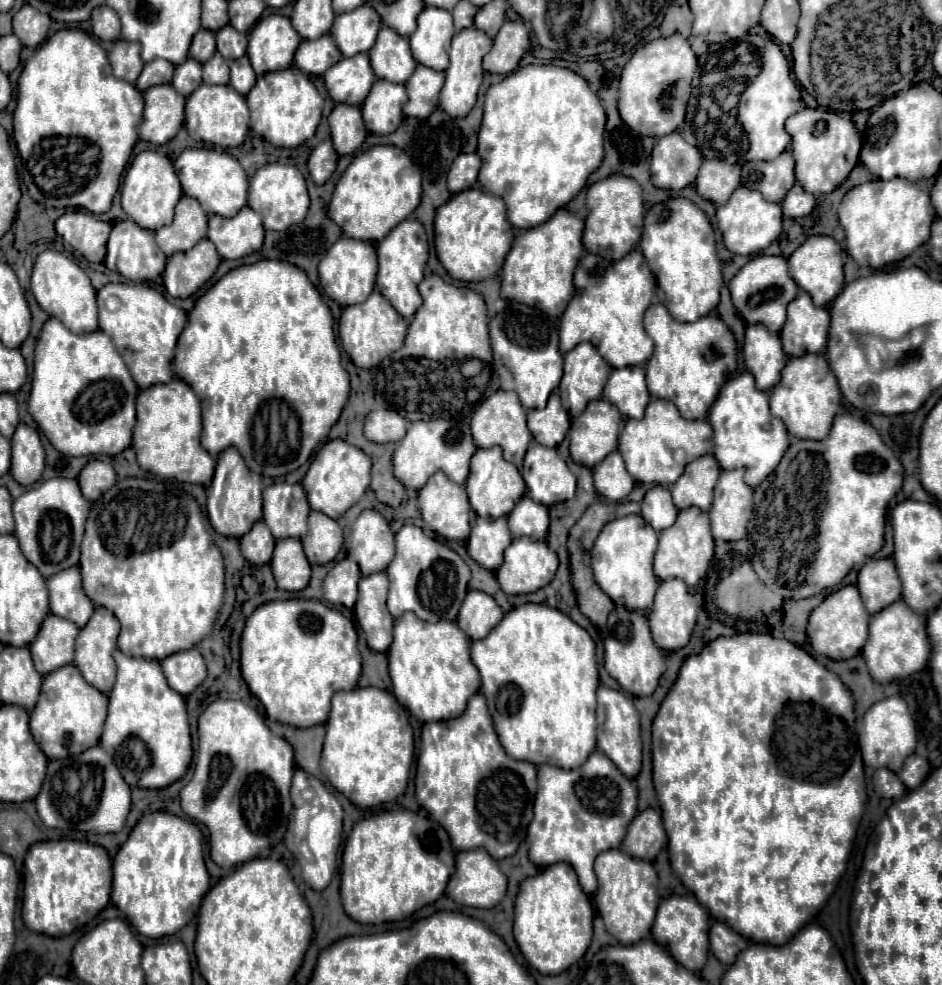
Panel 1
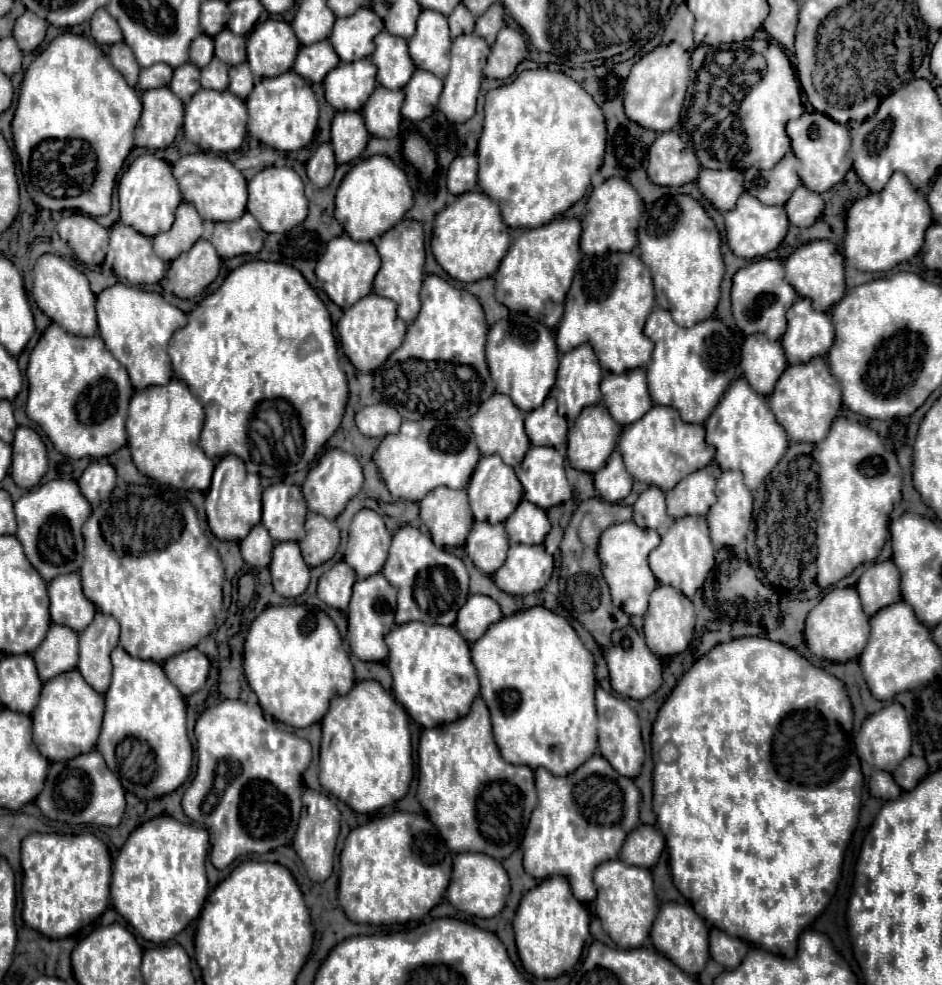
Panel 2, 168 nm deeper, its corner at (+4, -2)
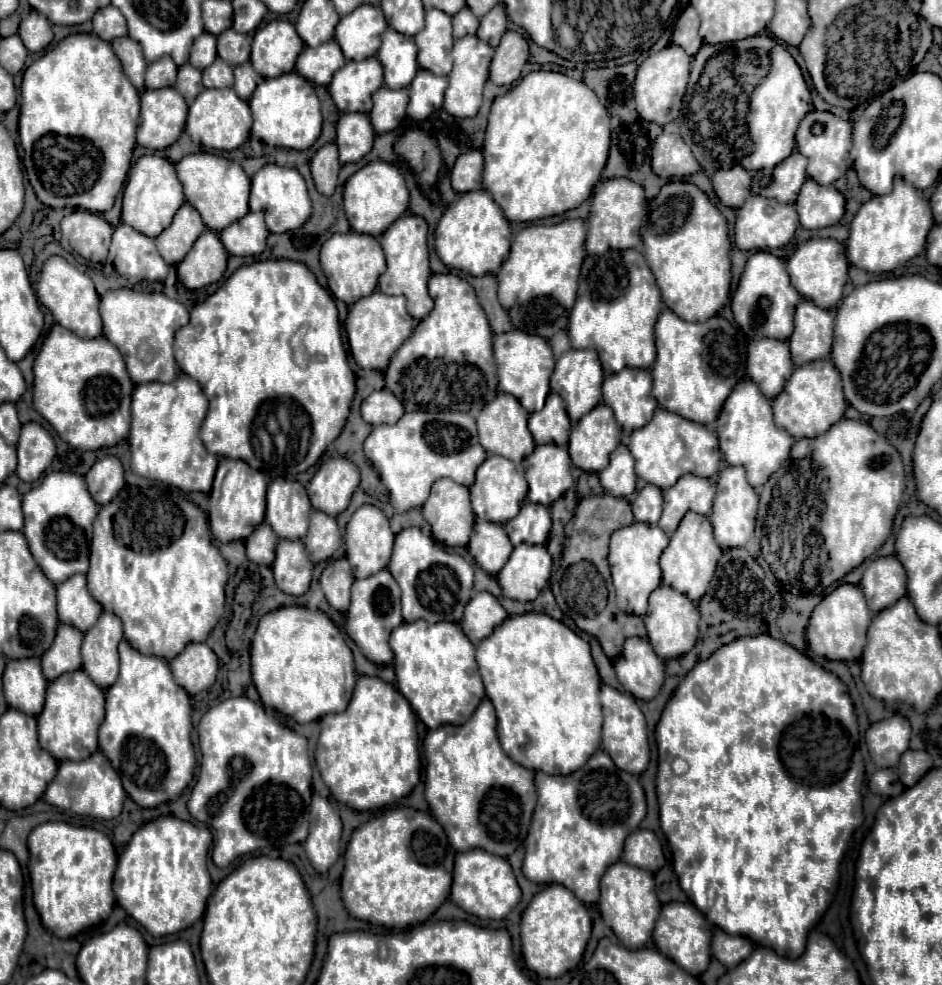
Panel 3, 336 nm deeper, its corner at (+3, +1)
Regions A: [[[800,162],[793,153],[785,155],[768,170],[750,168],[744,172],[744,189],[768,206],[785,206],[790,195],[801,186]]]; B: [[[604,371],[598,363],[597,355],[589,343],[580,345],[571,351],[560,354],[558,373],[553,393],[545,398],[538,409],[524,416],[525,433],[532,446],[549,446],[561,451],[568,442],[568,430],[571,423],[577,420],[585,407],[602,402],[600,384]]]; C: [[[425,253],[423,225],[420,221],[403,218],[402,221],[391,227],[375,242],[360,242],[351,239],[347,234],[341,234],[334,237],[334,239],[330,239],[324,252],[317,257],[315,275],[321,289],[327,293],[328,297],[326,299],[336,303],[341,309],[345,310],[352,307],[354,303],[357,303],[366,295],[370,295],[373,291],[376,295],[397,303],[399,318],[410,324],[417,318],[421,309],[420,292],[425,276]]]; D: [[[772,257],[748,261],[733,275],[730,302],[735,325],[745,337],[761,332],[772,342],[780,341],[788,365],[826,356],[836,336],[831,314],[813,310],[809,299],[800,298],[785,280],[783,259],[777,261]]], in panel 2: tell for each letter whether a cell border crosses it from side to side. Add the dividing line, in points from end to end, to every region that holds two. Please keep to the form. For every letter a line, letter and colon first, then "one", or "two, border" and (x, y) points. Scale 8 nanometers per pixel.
A: one
B: two, border (552, 394), (557, 401), (557, 411), (570, 423)
C: two, border (375, 242), (376, 251), (381, 261), (372, 282), (373, 290)
D: two, border (798, 296), (785, 312), (785, 331), (780, 340)

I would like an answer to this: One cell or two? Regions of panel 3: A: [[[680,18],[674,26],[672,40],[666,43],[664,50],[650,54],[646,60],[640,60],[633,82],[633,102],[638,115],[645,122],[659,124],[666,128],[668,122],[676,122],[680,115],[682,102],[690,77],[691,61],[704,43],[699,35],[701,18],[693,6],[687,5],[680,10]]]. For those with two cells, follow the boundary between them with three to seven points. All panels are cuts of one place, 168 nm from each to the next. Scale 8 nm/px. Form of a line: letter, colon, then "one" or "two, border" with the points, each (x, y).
A: two, border (669, 43), (680, 45), (692, 57)

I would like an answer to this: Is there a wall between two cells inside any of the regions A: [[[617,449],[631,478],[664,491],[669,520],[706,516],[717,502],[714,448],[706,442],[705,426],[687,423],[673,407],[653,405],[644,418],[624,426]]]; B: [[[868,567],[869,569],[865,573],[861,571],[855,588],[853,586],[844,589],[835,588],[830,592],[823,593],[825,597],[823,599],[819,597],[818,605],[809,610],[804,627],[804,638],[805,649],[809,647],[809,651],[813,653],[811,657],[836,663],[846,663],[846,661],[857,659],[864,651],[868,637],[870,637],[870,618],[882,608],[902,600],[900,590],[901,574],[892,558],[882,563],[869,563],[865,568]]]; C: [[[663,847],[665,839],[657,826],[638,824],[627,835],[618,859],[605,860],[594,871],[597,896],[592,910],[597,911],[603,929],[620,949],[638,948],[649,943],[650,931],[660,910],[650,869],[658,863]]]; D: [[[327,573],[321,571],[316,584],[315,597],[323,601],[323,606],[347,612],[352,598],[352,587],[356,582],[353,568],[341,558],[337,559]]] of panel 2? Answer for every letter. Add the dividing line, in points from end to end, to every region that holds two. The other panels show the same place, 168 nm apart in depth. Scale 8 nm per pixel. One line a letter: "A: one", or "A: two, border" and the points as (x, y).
A: two, border (712, 465), (694, 470), (664, 492)
B: two, border (855, 587), (861, 608), (870, 617)
C: two, border (618, 859), (631, 865), (643, 866), (649, 869)
D: one

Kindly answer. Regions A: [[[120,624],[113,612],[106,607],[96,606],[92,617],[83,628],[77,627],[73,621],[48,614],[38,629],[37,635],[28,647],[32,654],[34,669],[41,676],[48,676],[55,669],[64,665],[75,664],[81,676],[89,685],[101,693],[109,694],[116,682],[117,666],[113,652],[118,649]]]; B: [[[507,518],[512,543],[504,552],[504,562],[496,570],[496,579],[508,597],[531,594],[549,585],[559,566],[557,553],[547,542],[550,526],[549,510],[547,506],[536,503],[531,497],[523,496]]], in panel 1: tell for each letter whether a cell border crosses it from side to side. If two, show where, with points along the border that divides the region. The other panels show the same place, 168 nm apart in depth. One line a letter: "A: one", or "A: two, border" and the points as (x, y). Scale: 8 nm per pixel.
A: two, border (80, 628), (74, 641), (72, 663)
B: two, border (512, 538), (528, 536), (531, 539), (546, 540)

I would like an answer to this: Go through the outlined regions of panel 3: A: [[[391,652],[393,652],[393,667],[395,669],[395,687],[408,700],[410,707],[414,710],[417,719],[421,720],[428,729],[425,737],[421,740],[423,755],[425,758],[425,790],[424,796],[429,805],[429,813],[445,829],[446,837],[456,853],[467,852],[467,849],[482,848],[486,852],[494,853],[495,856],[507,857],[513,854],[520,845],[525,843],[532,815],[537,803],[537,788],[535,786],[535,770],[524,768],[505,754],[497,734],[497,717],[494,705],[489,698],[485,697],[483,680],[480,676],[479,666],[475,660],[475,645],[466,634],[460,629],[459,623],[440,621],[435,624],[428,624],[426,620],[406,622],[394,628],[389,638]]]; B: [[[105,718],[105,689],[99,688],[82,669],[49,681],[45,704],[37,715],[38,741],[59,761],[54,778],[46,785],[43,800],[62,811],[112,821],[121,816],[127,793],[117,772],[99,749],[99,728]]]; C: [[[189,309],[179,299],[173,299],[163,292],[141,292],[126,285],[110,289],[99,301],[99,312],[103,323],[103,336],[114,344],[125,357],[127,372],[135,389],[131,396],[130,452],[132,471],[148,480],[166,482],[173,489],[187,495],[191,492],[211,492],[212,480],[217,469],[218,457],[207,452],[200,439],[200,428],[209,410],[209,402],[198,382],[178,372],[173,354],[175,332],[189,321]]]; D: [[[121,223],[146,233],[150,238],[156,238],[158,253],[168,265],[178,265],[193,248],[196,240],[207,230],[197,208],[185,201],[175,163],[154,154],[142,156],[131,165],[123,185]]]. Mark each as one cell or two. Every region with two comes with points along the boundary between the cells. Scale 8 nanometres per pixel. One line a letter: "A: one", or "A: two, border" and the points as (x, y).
A: two, border (484, 696), (466, 721), (459, 724), (446, 723), (428, 730)
B: two, border (98, 749), (83, 759), (64, 759), (59, 761)
C: two, border (178, 374), (169, 382), (150, 380), (135, 385)
D: two, border (185, 201), (174, 212), (169, 224), (156, 238)

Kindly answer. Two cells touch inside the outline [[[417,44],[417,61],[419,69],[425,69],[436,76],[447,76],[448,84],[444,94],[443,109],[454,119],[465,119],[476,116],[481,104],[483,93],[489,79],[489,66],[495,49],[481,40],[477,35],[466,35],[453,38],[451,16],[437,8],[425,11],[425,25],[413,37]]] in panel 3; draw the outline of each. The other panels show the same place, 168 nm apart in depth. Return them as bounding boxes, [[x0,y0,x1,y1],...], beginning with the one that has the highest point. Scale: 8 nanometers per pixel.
[[413,8,455,76],[443,35,495,119]]

